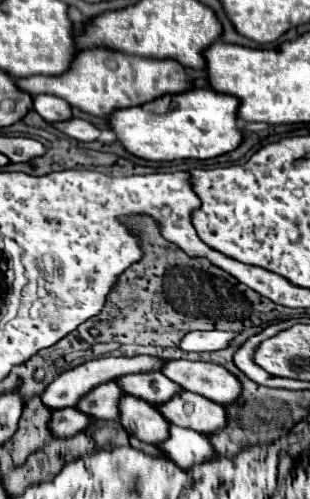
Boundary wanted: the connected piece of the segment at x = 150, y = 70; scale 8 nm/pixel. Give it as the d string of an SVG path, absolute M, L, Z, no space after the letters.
M82 50L74 56L70 68L58 76L16 78L16 86L32 96L52 94L94 116L108 116L116 108L138 106L162 94L176 94L190 88L190 78L176 60L154 60L124 56L110 50Z

